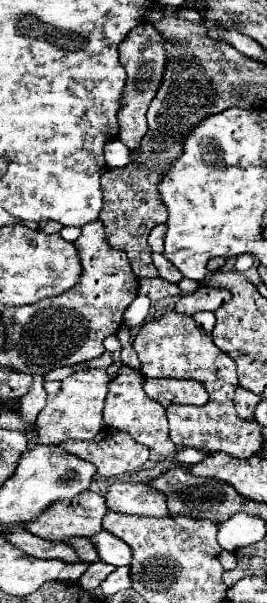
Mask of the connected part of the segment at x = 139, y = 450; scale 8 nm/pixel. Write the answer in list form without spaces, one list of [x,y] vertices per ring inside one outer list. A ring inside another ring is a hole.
[[[104,428],[94,440],[68,440],[58,444],[58,448],[92,462],[104,478],[138,472],[150,456],[146,446],[114,428]]]

